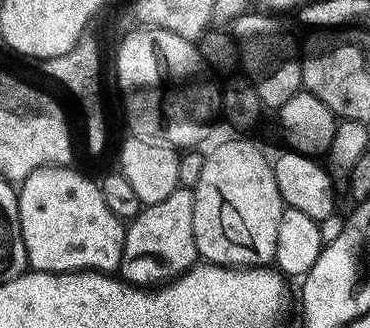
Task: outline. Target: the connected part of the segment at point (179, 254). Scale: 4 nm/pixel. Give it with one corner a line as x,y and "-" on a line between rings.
178,186
163,201
144,206
126,226
120,278
134,286
154,287
180,276
198,262
194,239
194,197
190,188

